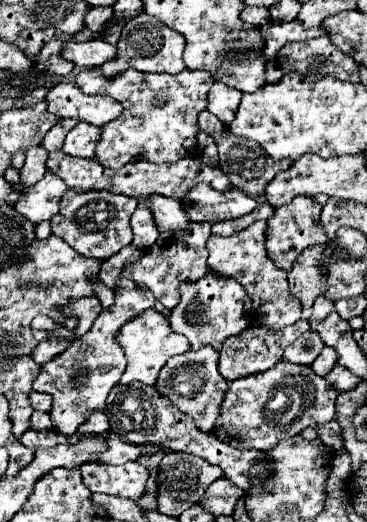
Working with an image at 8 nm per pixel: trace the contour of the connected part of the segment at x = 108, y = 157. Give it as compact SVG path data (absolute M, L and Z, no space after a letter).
M83 69L77 75L77 87L83 93L107 95L123 105L121 117L101 127L95 159L107 169L121 169L137 155L151 163L175 163L185 157L197 157L197 115L207 109L211 85L213 77L207 71L185 69L177 75L167 75L127 69L107 79L99 69Z

